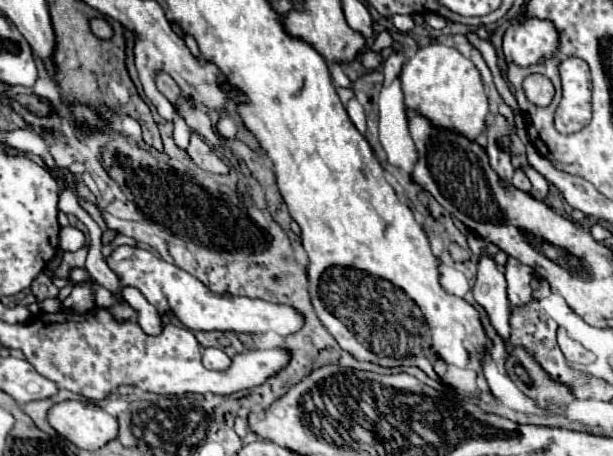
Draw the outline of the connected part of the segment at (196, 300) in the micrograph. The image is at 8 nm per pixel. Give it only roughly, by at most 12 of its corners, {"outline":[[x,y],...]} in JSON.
{"outline":[[141,247],[107,257],[121,285],[193,331],[281,337],[289,305],[217,295]]}

